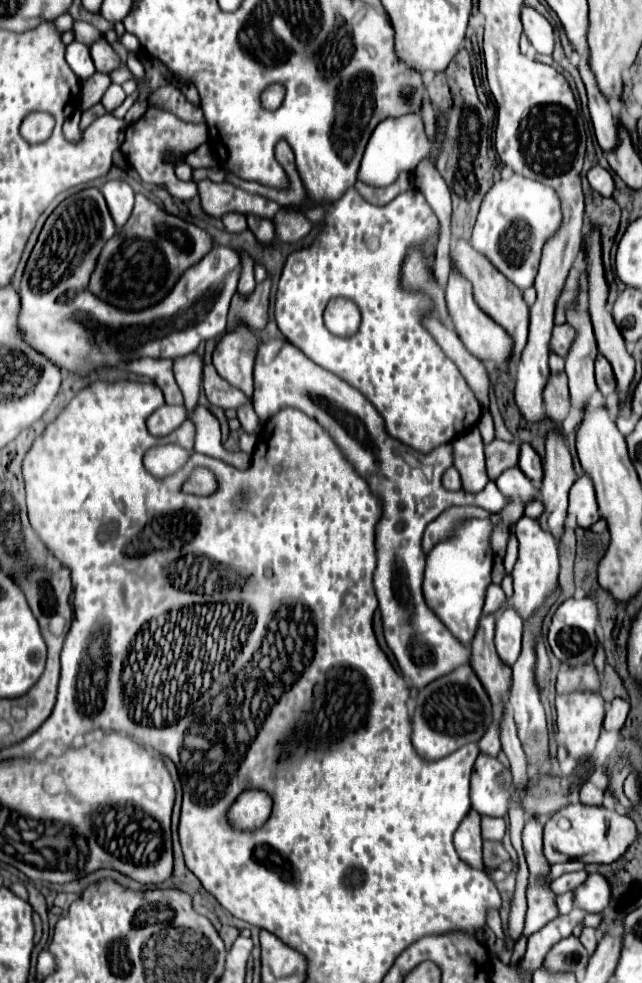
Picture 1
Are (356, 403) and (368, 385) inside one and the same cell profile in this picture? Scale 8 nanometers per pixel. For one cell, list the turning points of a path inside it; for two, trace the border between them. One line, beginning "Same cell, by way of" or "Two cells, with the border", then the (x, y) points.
Two cells, with the border (317, 364), (327, 368), (367, 397), (384, 419), (386, 432), (398, 439)

